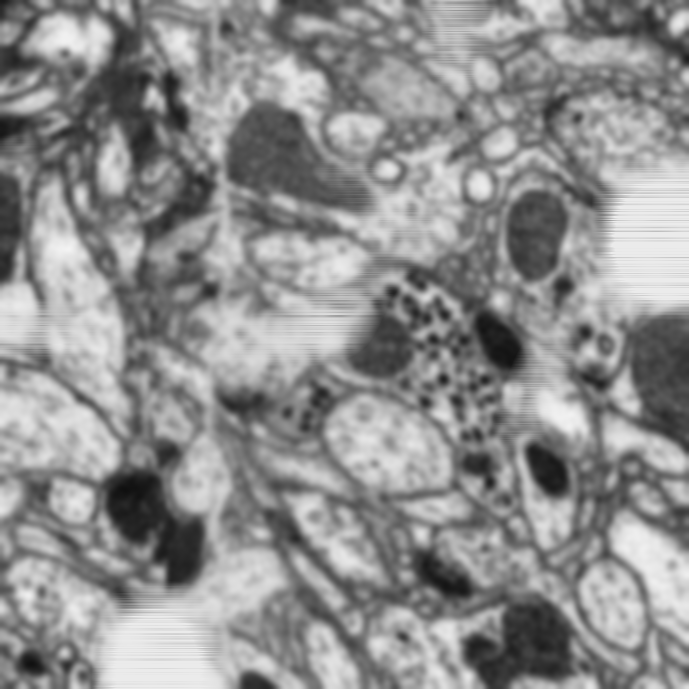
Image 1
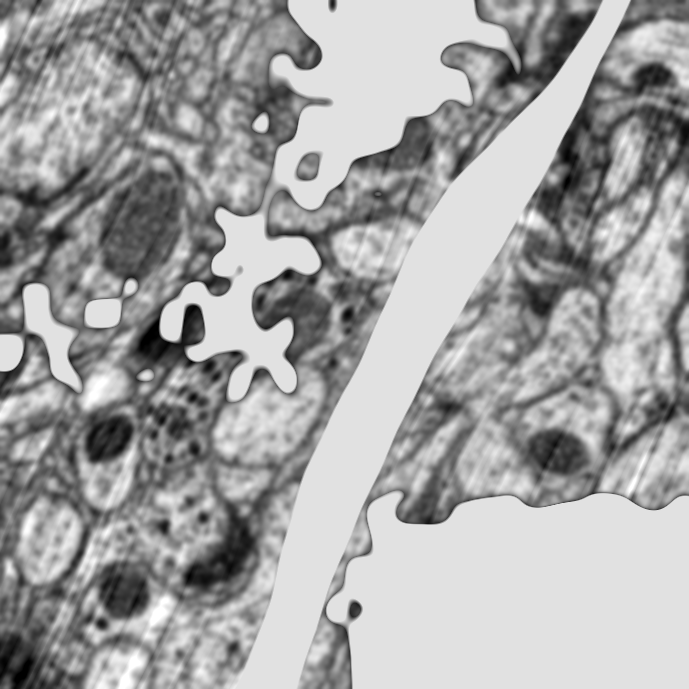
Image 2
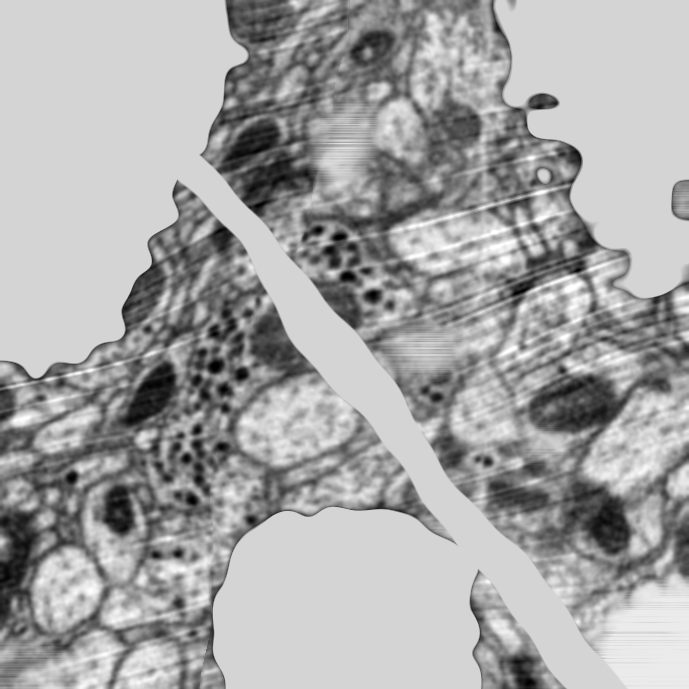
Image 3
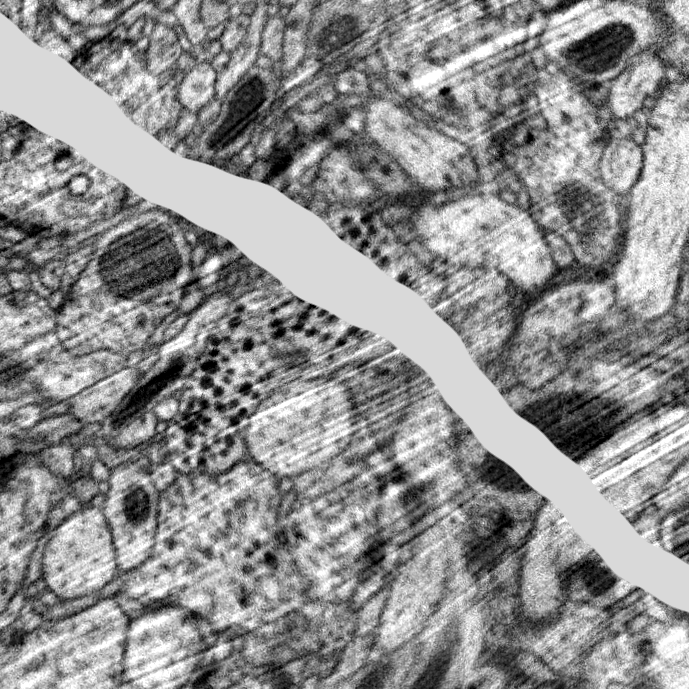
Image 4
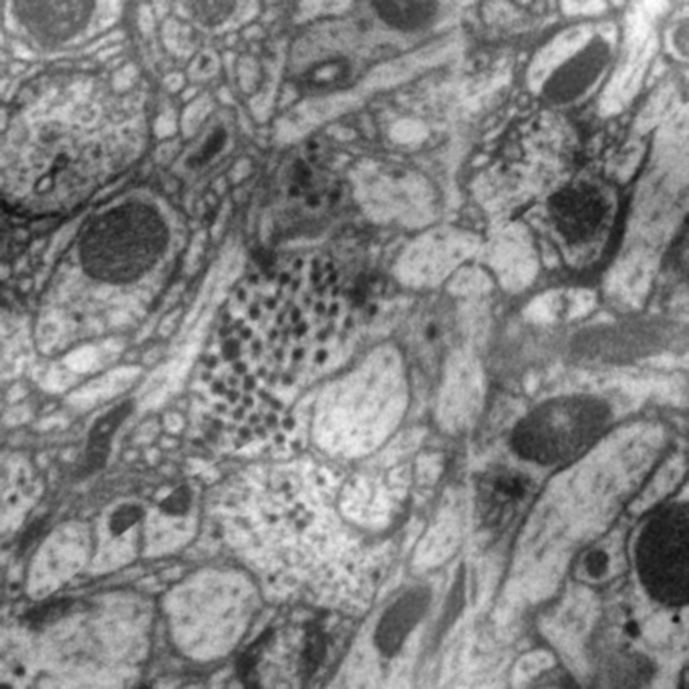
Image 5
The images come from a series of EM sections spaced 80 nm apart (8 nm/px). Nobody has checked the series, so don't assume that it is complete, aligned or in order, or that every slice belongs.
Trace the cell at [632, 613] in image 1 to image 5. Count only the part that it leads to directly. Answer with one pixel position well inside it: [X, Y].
[59, 569]

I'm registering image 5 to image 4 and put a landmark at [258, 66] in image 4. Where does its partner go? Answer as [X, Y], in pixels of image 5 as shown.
[227, 98]

